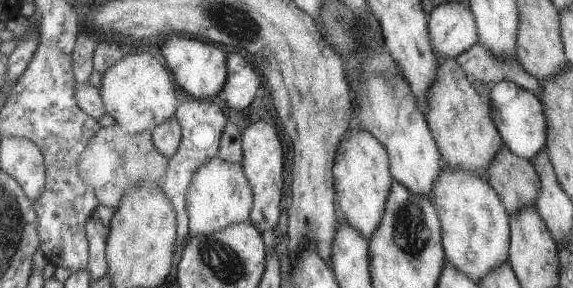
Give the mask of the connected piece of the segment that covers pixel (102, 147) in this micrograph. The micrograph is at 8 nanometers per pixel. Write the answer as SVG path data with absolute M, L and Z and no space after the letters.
M114 123L91 135L80 154L78 169L82 181L93 190L99 202L116 210L129 185L151 183L160 186L167 165L168 158L156 149L150 130L129 134L123 126Z

